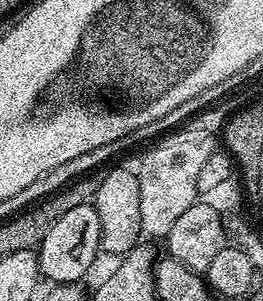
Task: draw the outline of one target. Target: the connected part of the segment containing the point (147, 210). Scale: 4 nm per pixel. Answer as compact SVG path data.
M181 127L166 133L156 144L144 150L145 158L136 174L139 179L141 232L146 238L164 239L175 224L175 219L179 219L179 215L183 215L183 211L187 211L187 207L191 207L198 200L199 170L203 168L207 155L215 152L213 141L215 137L212 133Z

